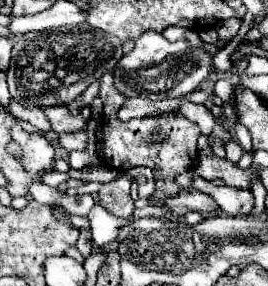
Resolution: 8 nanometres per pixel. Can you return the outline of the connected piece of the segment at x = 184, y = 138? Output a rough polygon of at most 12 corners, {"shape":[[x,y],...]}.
{"shape":[[112,73],[100,81],[108,167],[158,167],[154,205],[194,167],[198,125],[178,113],[122,123]]}

